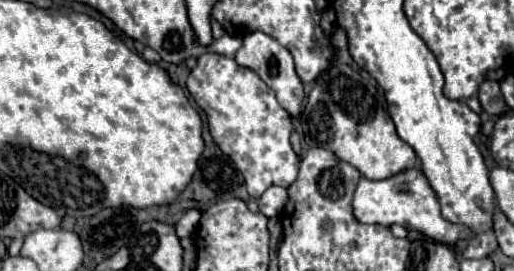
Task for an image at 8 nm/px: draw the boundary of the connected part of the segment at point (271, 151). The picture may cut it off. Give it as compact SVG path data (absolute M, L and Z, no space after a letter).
M207 51L191 69L187 89L195 103L207 113L213 141L235 161L253 199L259 199L271 185L289 187L295 181L299 173L299 157L291 145L293 119L279 105L273 89L269 89L255 71L237 65L231 57Z

